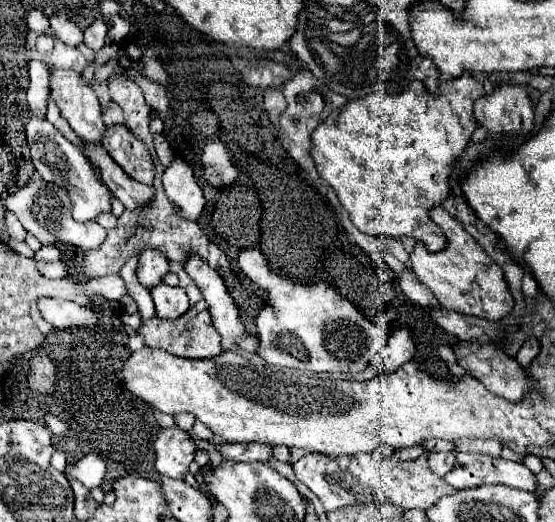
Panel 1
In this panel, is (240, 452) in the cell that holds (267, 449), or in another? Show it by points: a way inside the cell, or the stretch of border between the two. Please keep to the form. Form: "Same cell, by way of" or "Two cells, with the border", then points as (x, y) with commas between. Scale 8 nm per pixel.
Same cell, by way of (239, 458), (237, 452)

